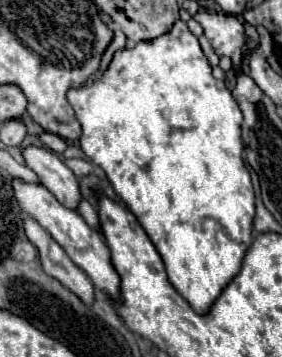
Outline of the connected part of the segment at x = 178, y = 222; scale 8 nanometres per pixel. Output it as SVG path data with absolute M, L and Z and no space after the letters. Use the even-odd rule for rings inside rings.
M175 22L171 34L163 34L163 38L155 38L155 42L139 42L135 48L127 48L127 50L119 50L113 58L113 62L109 64L107 72L101 76L101 80L97 80L93 86L81 86L75 90L67 92L69 104L75 110L77 120L81 122L83 134L81 134L81 148L83 152L107 174L113 190L119 194L119 198L123 200L123 204L137 216L139 224L145 228L147 236L151 238L151 242L155 244L155 248L159 250L167 274L169 274L169 282L175 286L175 290L191 304L191 308L197 314L207 314L213 306L213 302L217 300L217 296L223 292L223 288L239 274L241 270L241 262L245 252L249 250L253 236L251 236L251 226L253 226L253 218L255 218L255 194L253 194L253 186L251 186L251 176L245 168L243 162L243 140L241 140L241 110L237 106L237 102L233 100L231 92L227 90L223 80L213 78L211 74L211 66L197 42L197 38L189 32L185 22Z

